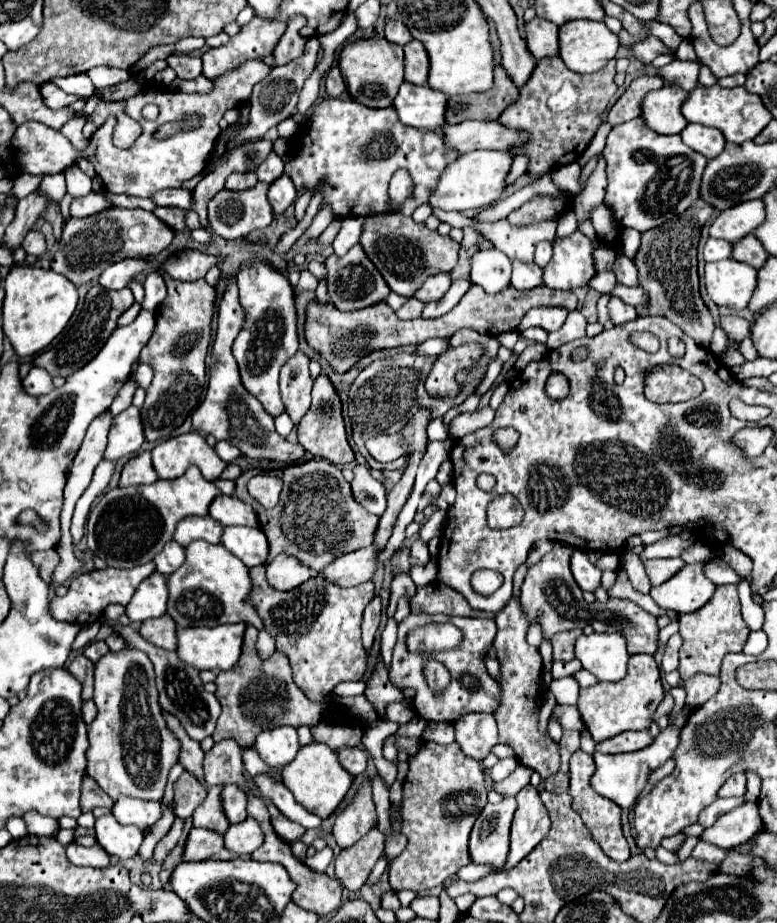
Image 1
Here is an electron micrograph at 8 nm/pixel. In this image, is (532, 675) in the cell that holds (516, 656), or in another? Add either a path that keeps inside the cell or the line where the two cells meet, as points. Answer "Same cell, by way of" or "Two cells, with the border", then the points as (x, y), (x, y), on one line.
Same cell, by way of (528, 678)

